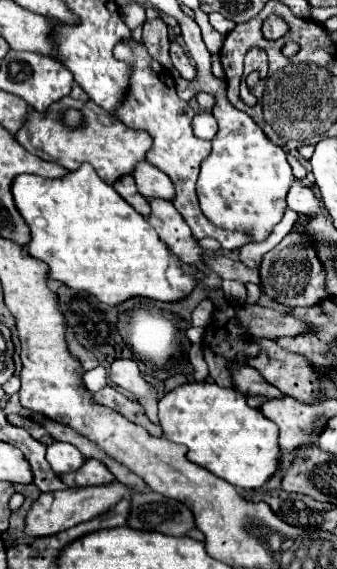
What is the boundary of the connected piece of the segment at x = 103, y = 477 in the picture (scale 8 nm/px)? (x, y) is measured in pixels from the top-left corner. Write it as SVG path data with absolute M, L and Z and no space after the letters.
M87 459L85 465L77 473L67 473L61 475L61 481L67 487L93 487L93 485L107 485L113 483L115 477L109 473L109 469L97 461L97 459Z

